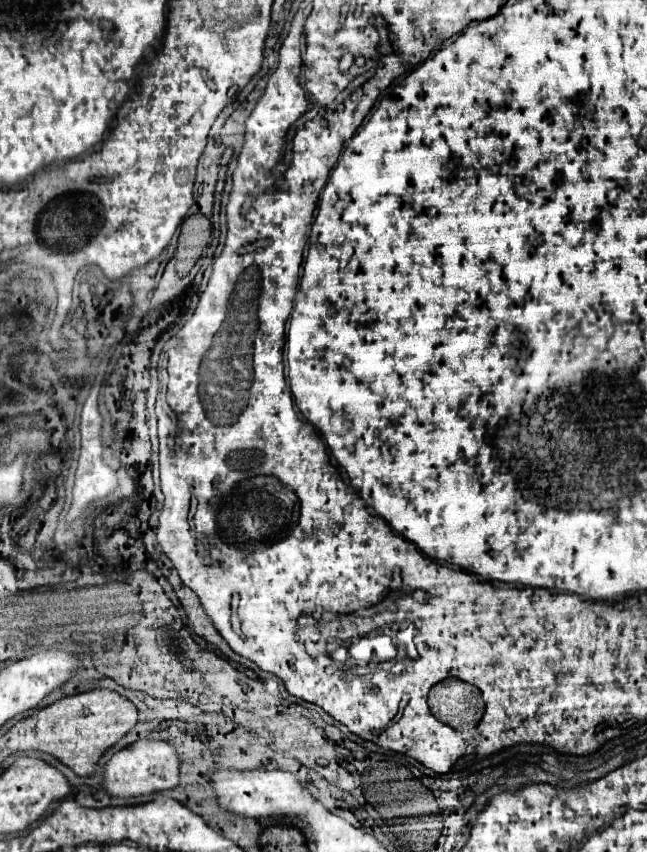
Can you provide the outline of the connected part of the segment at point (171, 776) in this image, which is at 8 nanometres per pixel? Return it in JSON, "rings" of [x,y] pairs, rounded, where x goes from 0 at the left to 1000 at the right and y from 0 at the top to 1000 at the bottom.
{"rings":[[[213,869],[210,873],[179,883],[161,901],[161,925],[170,934],[201,937],[201,934],[229,934],[238,930],[263,927],[275,920],[278,892],[272,880],[260,871],[244,869]]]}

